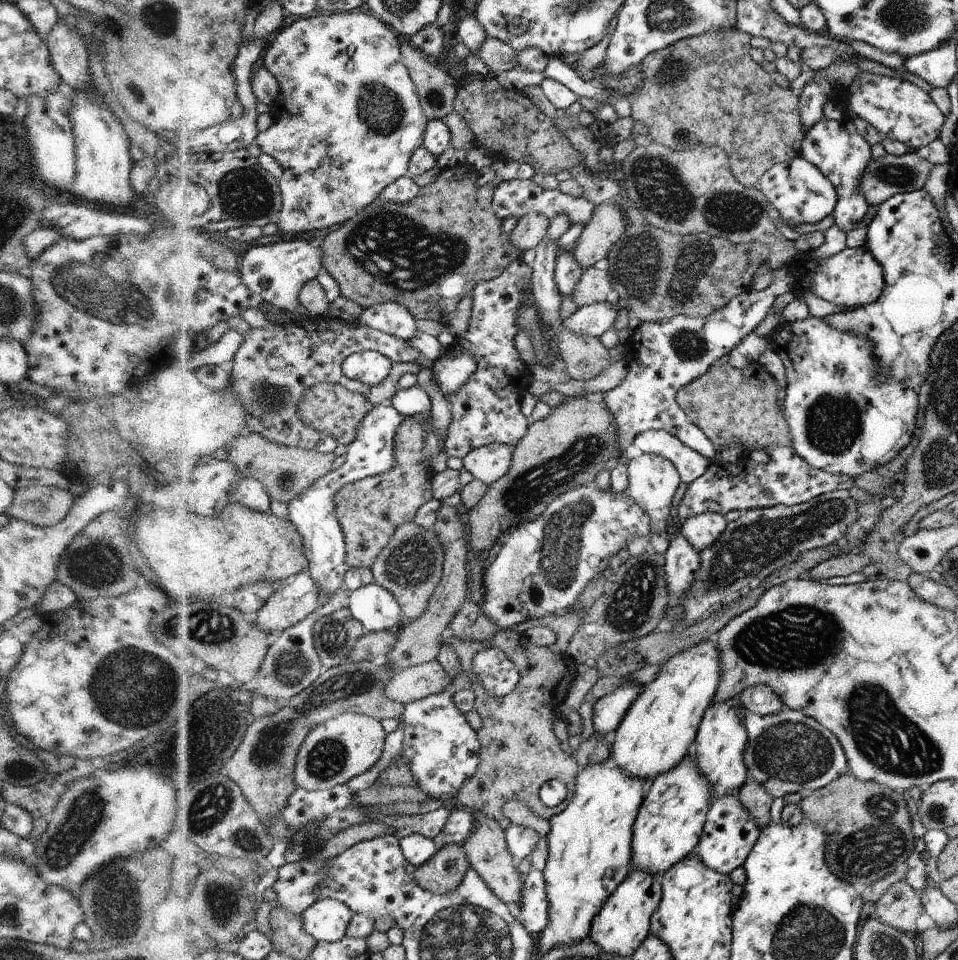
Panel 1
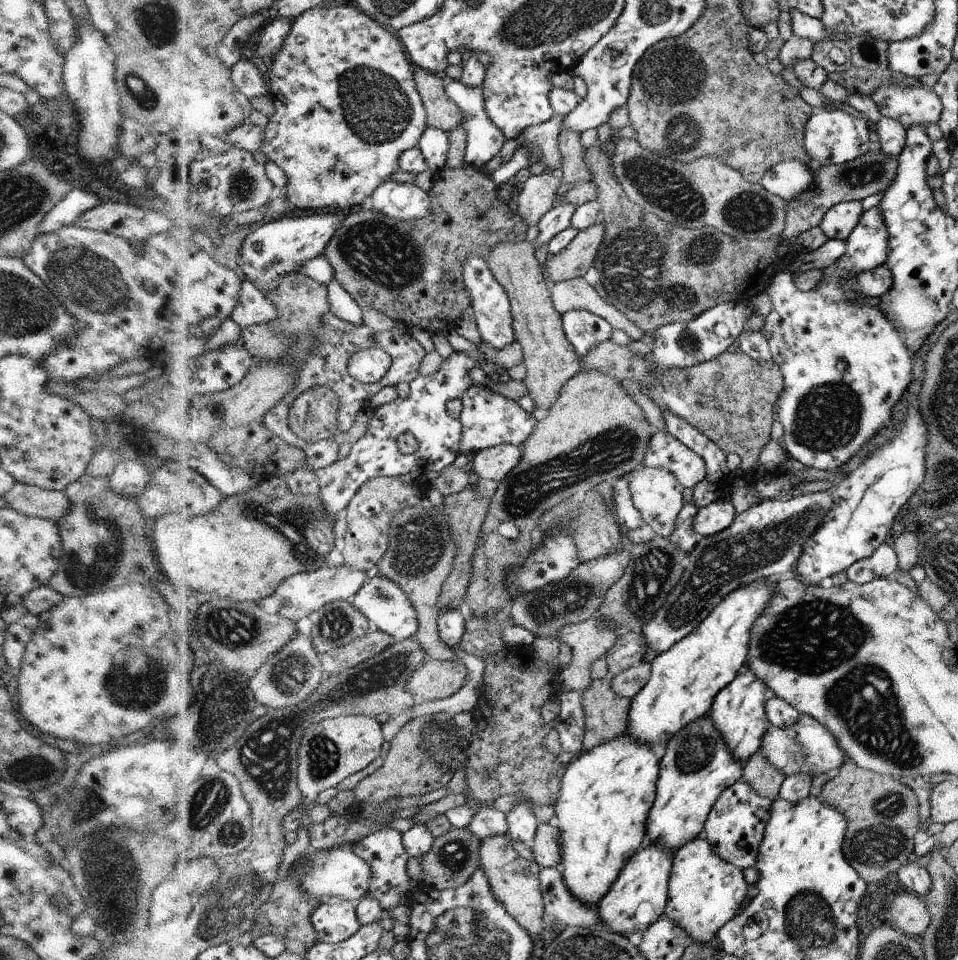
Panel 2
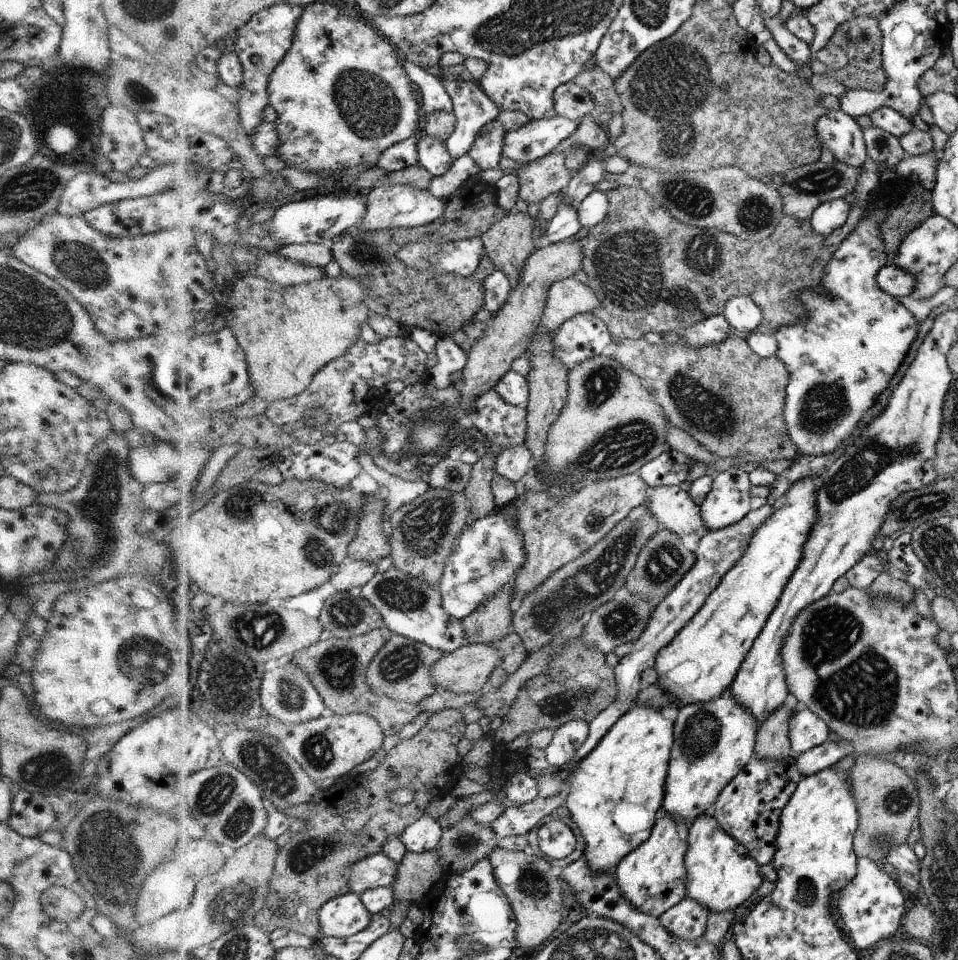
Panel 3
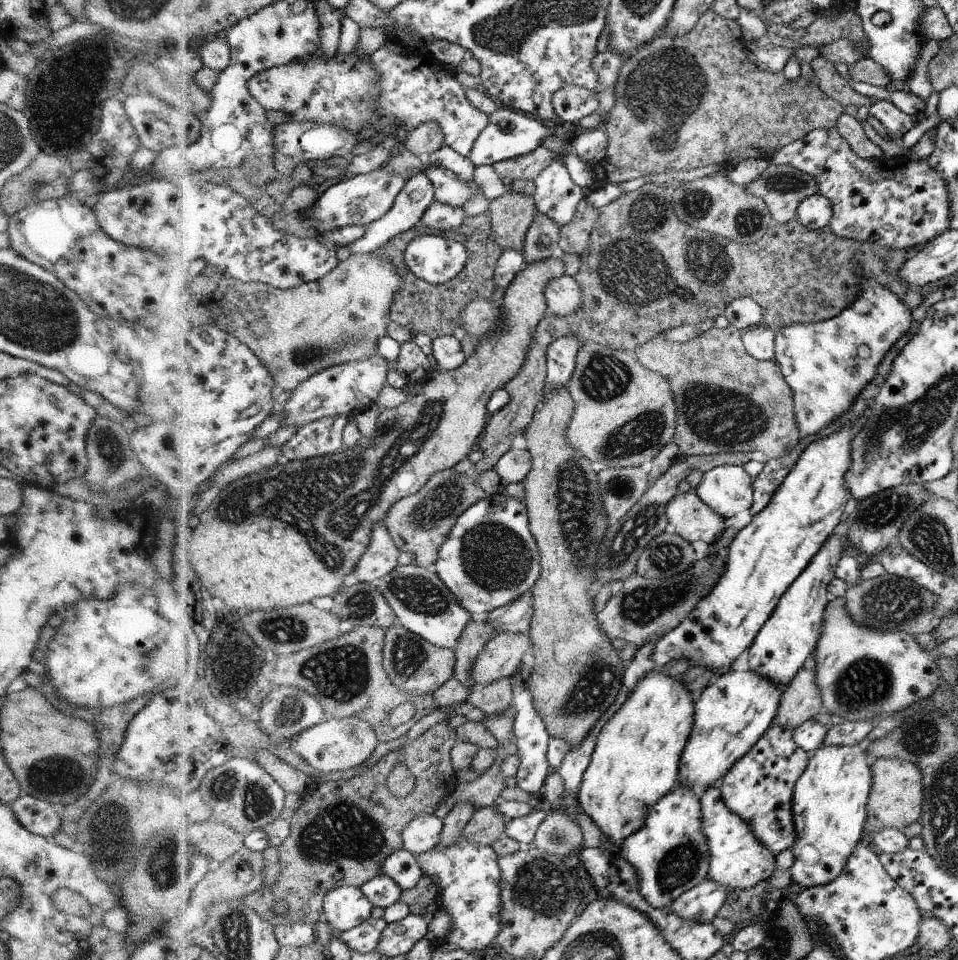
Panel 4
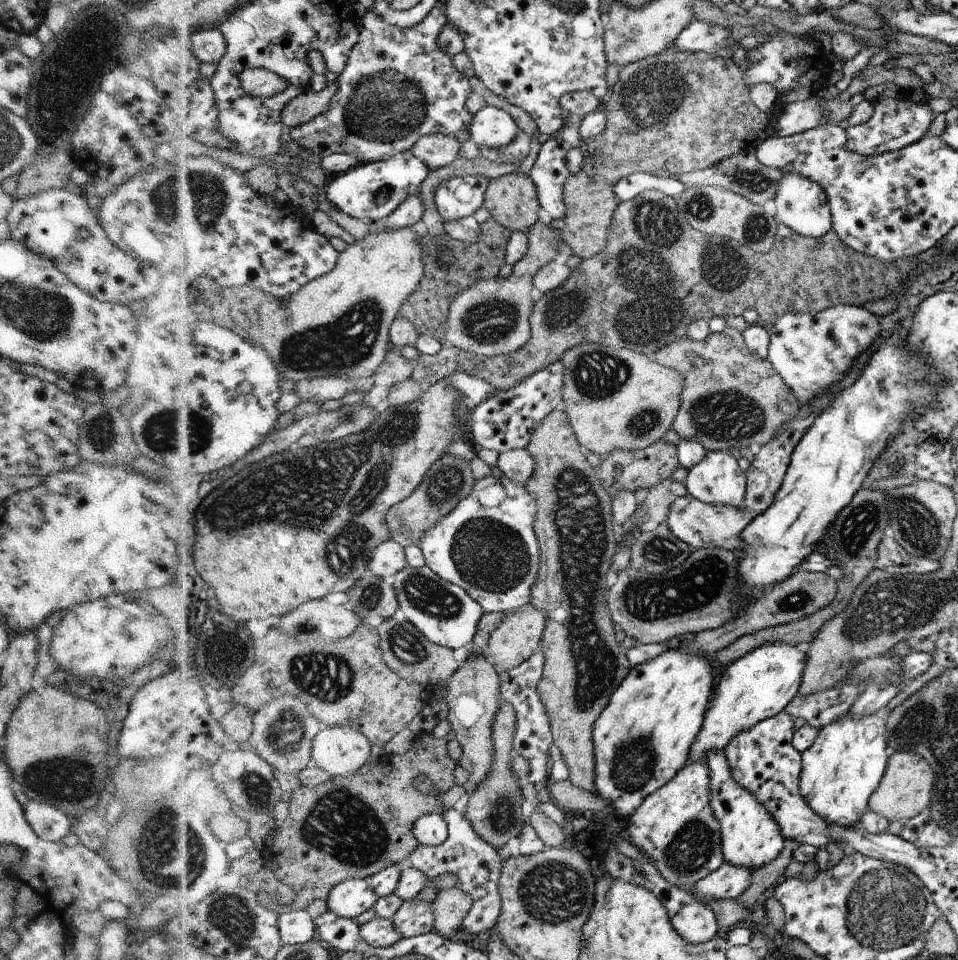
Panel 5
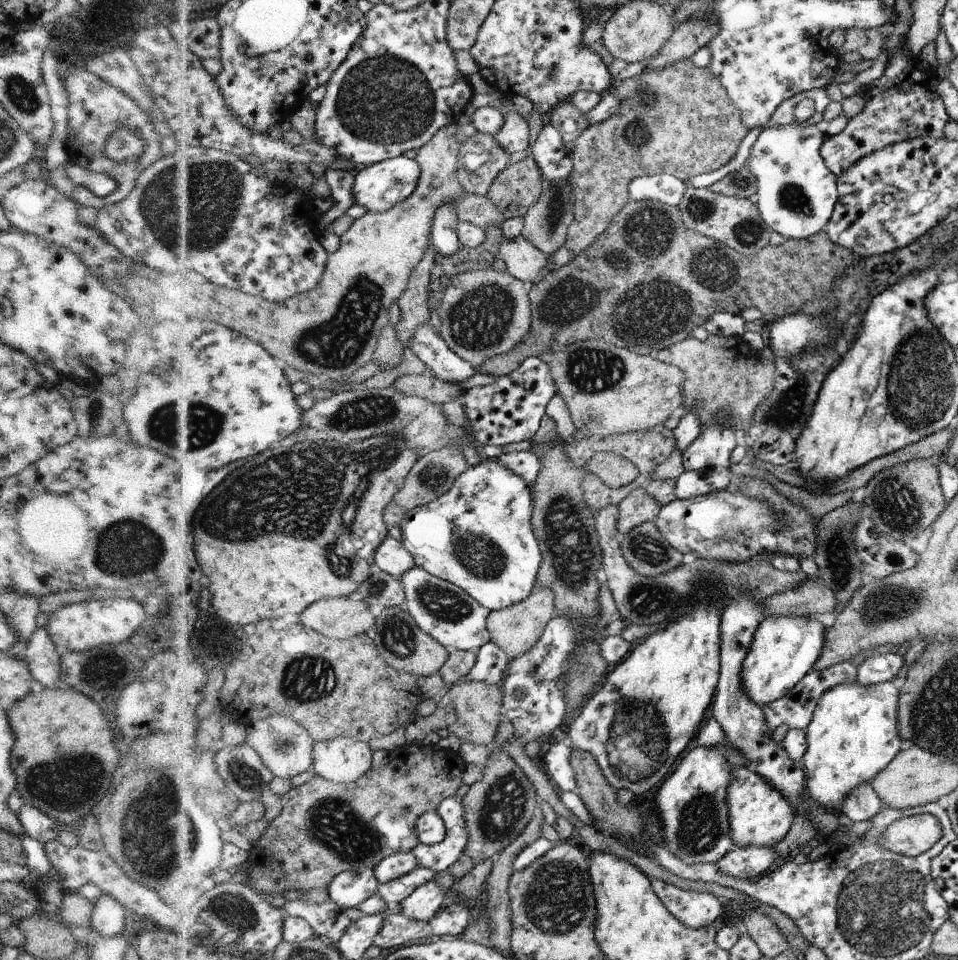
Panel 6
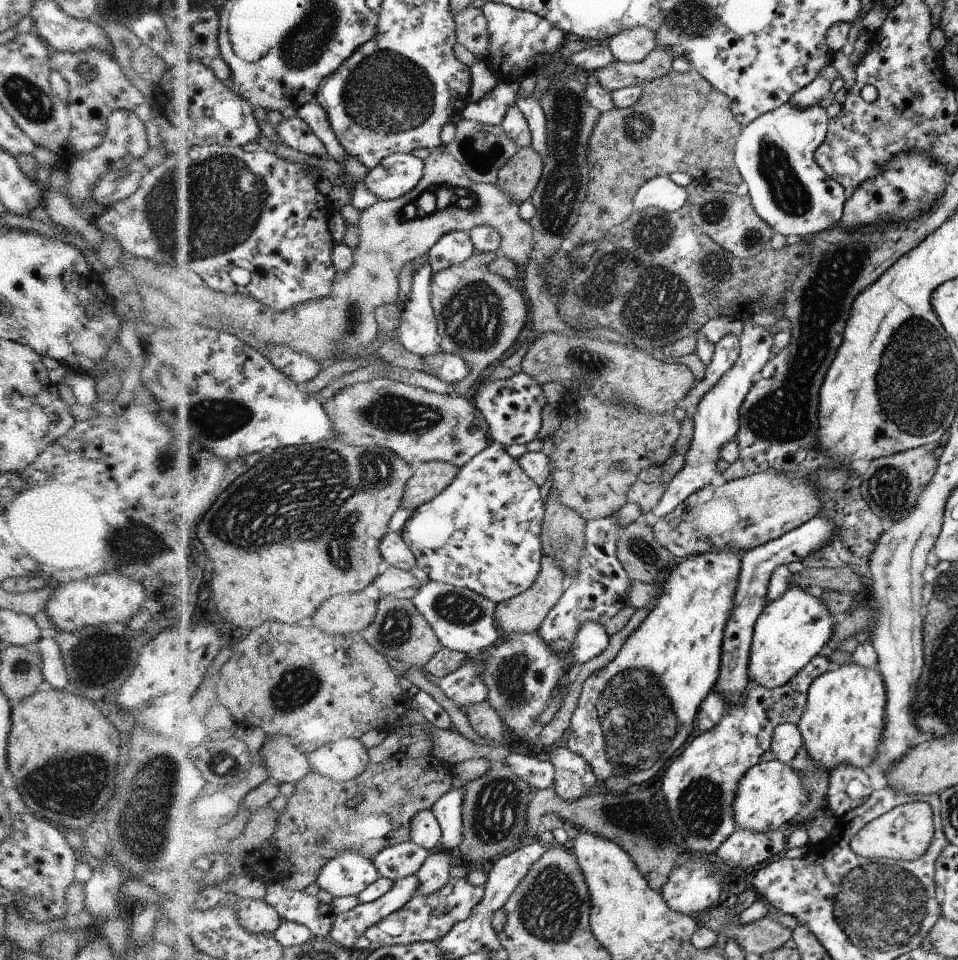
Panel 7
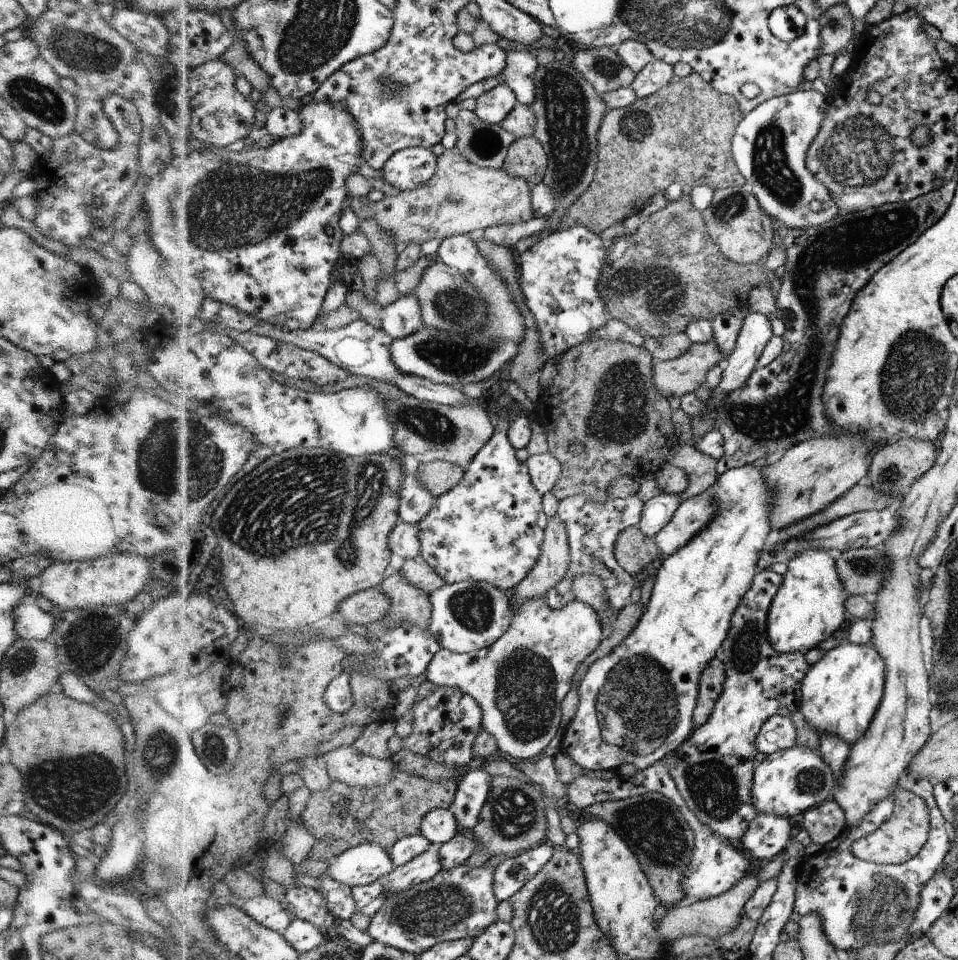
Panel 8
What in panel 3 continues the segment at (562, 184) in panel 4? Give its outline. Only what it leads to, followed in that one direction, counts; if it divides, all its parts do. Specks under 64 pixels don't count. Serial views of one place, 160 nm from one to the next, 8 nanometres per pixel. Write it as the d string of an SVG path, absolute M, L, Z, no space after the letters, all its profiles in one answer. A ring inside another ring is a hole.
M566 197L562 198L562 202L558 202L556 214L549 221L545 231L545 242L552 244L559 241L567 241L573 238L580 228L577 209L574 206L570 206Z

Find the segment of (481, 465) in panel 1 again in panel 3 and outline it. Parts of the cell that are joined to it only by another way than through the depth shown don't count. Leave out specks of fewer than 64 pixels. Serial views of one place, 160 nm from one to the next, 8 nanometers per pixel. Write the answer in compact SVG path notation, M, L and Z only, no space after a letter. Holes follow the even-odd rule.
M525 445L501 448L496 456L495 472L516 483L533 465L533 456Z

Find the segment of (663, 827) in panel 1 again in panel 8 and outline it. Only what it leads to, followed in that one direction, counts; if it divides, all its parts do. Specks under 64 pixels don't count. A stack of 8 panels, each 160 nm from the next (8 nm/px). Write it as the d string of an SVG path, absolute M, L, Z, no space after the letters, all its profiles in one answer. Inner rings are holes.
M808 549L796 555L786 564L788 571L784 575L784 581L780 585L768 614L768 638L770 644L776 648L780 655L795 653L796 651L818 648L820 642L824 642L842 626L847 614L845 602L848 594L845 592L844 583L836 568L836 556L828 556L828 551L820 549Z

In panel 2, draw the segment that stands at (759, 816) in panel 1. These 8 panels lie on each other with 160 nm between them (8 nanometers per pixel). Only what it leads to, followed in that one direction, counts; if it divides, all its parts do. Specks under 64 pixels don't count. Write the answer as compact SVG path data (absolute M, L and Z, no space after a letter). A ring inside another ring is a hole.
M759 749L744 764L744 776L742 779L754 788L758 795L772 798L773 801L779 797L781 786L785 783L786 776L778 766L774 766L766 754Z

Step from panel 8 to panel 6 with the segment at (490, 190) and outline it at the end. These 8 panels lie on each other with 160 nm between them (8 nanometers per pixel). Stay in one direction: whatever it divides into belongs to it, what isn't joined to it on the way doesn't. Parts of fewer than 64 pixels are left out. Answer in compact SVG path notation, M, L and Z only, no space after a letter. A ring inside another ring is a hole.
M469 105L466 112L461 114L461 117L457 118L456 123L446 126L445 129L438 131L432 140L428 141L426 146L423 146L419 150L419 154L416 159L419 163L421 163L423 175L421 176L421 181L416 193L410 196L408 200L397 204L392 210L383 213L369 211L366 215L359 218L352 224L349 231L342 236L343 240L341 247L334 254L330 255L329 266L326 269L325 276L322 279L319 288L315 288L308 293L302 293L300 296L291 298L289 301L283 303L277 303L258 295L254 295L254 298L250 298L250 293L244 292L244 294L242 294L242 298L238 298L238 314L242 314L242 330L246 330L246 334L254 334L254 338L252 340L257 340L261 345L264 345L266 350L269 350L285 366L285 368L292 367L299 369L300 371L312 372L322 378L331 378L338 381L346 380L348 377L352 376L354 372L358 372L360 368L364 368L366 364L370 364L370 362L375 361L375 354L377 353L382 333L386 330L387 326L390 326L390 308L392 308L392 305L395 302L398 302L398 300L402 298L402 294L409 289L414 271L418 268L418 266L420 266L420 263L424 260L424 258L426 258L426 247L430 246L431 242L431 239L428 237L432 234L432 222L434 221L436 210L438 210L438 208L442 205L454 203L457 208L458 220L475 224L477 227L483 229L490 225L502 224L504 221L504 215L497 209L496 204L494 204L492 200L490 200L486 195L468 194L462 188L460 181L457 179L457 168L459 164L458 152L460 145L454 135L458 131L459 124L471 122L471 116L476 109L477 106ZM522 235L513 241L504 238L499 248L498 258L505 262L507 271L511 275L529 287L543 276L542 271L550 264L548 256Z

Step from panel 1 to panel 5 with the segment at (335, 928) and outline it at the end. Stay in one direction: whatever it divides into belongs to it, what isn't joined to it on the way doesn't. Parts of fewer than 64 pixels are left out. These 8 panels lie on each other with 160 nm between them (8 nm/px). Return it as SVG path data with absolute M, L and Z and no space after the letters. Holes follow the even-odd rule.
M354 878L336 886L329 897L329 909L338 916L358 918L378 902L378 892L374 890L370 879Z

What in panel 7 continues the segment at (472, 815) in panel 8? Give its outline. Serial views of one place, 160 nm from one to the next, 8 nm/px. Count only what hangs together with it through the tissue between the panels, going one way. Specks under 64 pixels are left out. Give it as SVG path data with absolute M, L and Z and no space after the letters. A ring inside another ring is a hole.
M451 790L431 810L441 825L441 844L436 850L451 852L464 840L464 790Z

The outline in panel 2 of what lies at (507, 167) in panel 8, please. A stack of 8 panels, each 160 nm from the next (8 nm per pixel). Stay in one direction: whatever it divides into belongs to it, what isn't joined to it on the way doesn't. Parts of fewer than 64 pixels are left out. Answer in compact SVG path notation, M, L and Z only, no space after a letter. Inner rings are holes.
M526 240L500 242L488 254L487 262L497 282L509 294L515 341L522 346L524 354L522 363L527 370L523 381L528 389L528 396L534 400L534 408L537 410L548 409L557 403L570 378L580 371L578 366L580 356L574 350L573 344L566 339L564 320L560 320L560 314L552 306L553 300L550 300L550 292L544 284L542 268L534 256L534 246L533 242Z

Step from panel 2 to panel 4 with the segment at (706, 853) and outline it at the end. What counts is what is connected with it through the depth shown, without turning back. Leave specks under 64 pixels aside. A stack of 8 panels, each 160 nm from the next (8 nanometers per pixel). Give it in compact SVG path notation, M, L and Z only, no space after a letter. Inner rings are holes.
M719 785L710 786L700 792L703 811L703 830L708 840L711 861L708 877L714 882L726 886L728 891L749 890L756 884L769 881L777 865L777 855L766 847L740 815L734 814L722 798Z

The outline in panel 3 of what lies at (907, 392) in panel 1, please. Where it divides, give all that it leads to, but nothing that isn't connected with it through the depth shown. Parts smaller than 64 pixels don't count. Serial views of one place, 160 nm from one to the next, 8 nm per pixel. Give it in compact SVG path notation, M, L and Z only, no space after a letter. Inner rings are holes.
M877 194L873 199L872 210L868 210L858 228L837 247L824 268L820 290L826 290L828 296L822 295L822 292L818 294L816 290L802 290L798 298L806 304L804 316L797 317L792 326L780 326L773 335L778 342L777 358L782 360L789 372L785 420L790 438L797 444L800 453L814 456L835 453L846 438L852 438L852 430L862 420L862 414L870 410L876 398L890 386L892 376L898 372L906 352L916 340L916 320L912 313L898 302L896 296L882 290L877 282L877 275L888 260L880 226L896 207L897 194L892 203L877 198Z

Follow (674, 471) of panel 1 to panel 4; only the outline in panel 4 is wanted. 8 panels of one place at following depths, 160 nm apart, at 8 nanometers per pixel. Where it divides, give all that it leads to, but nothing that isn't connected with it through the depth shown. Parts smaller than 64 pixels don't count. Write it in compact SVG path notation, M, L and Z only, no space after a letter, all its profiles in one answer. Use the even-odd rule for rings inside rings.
M697 492L678 493L666 506L667 520L674 525L675 534L688 543L702 541L712 546L730 526L730 522L702 502Z

